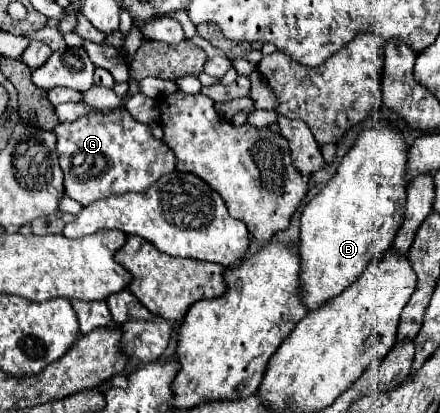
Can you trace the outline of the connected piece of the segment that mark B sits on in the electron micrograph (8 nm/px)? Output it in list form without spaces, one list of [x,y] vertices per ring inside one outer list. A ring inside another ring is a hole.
[[[391,122],[363,130],[353,148],[343,156],[335,176],[303,208],[301,214],[301,290],[309,310],[341,294],[369,260],[381,258],[405,214],[407,148],[403,134]]]

